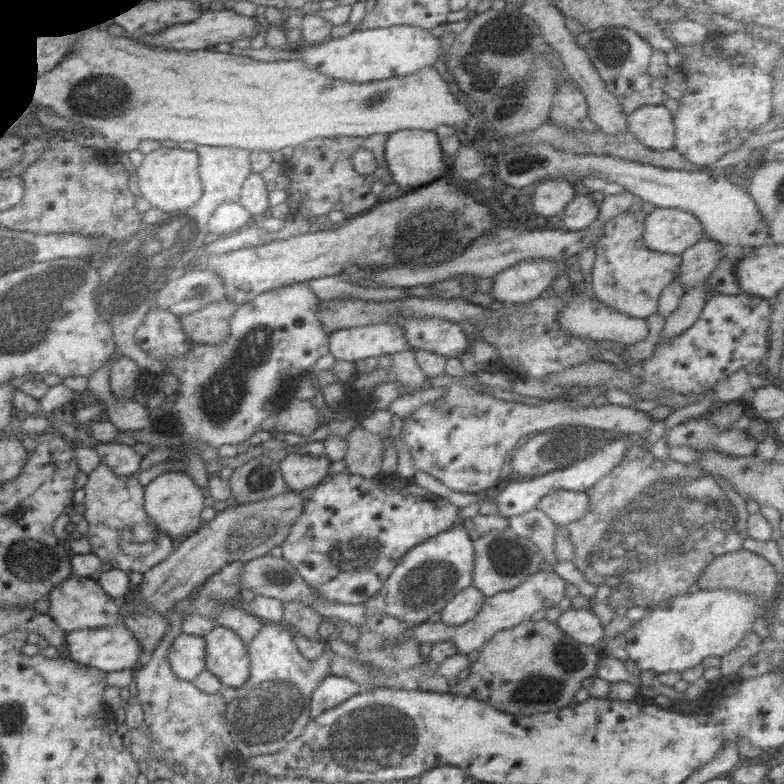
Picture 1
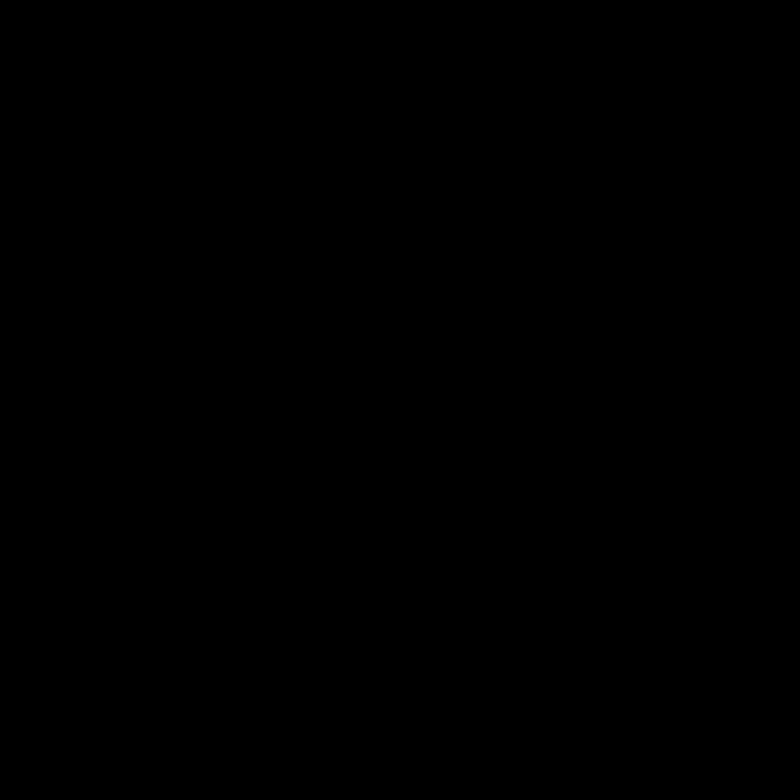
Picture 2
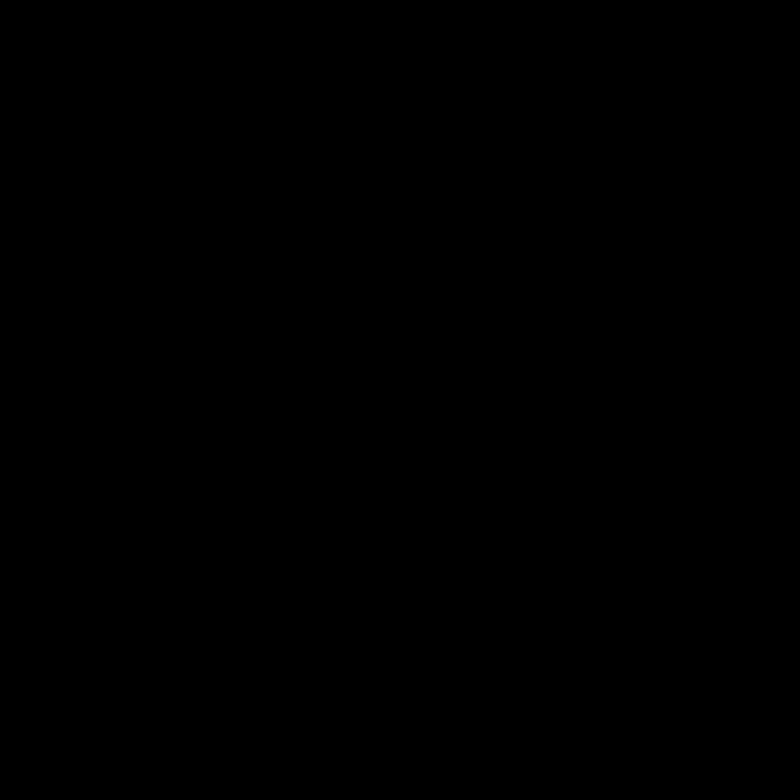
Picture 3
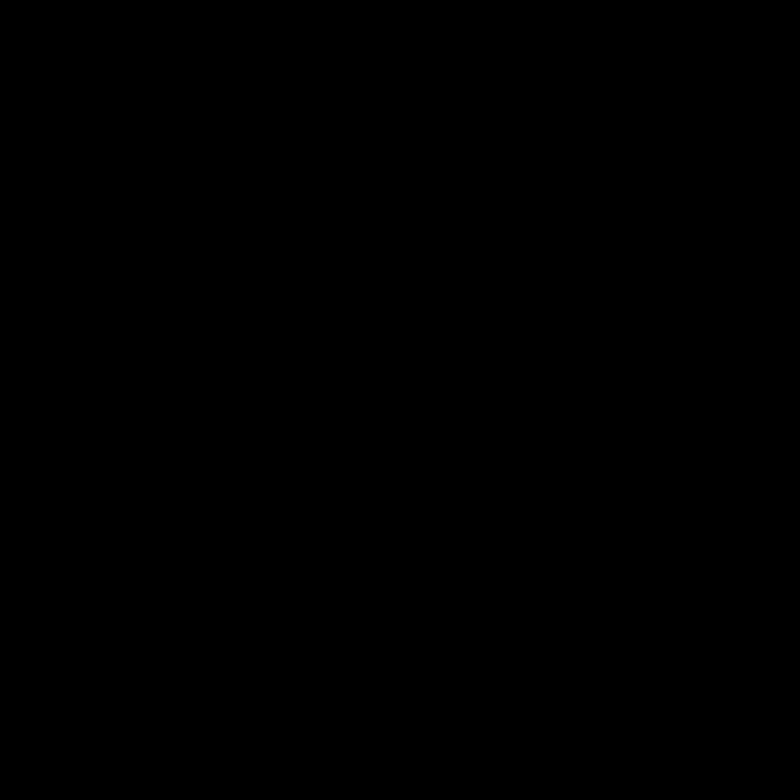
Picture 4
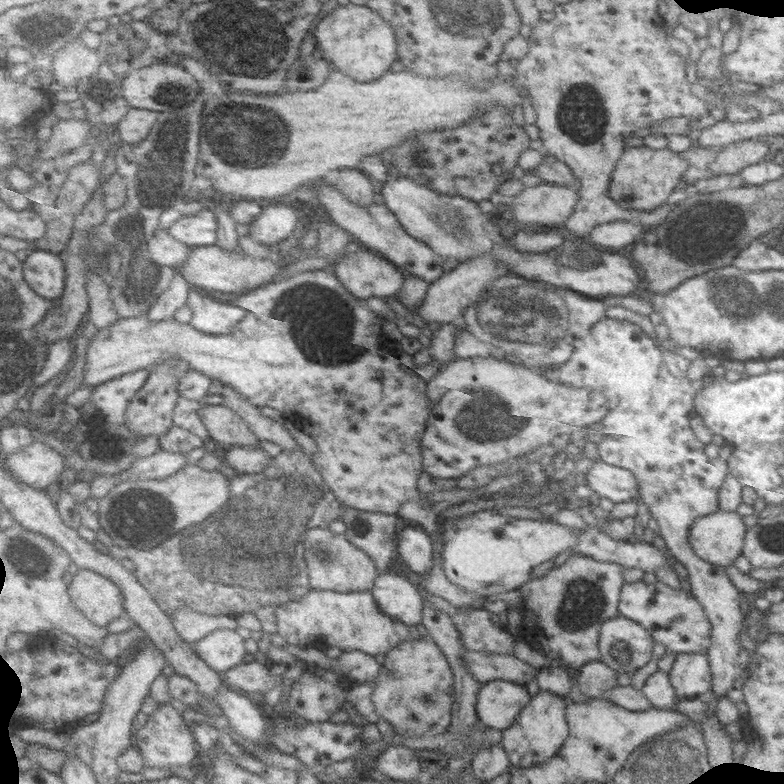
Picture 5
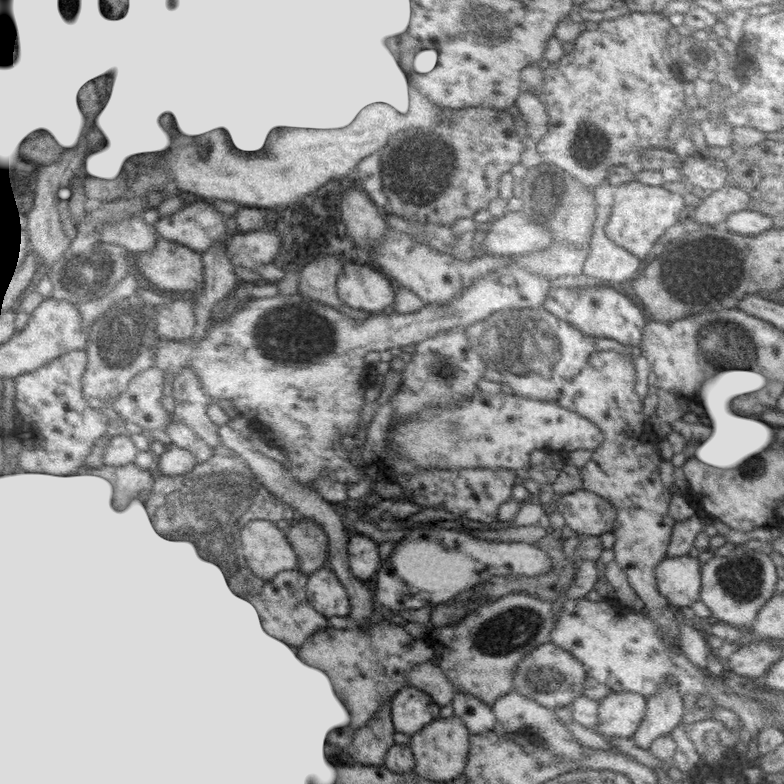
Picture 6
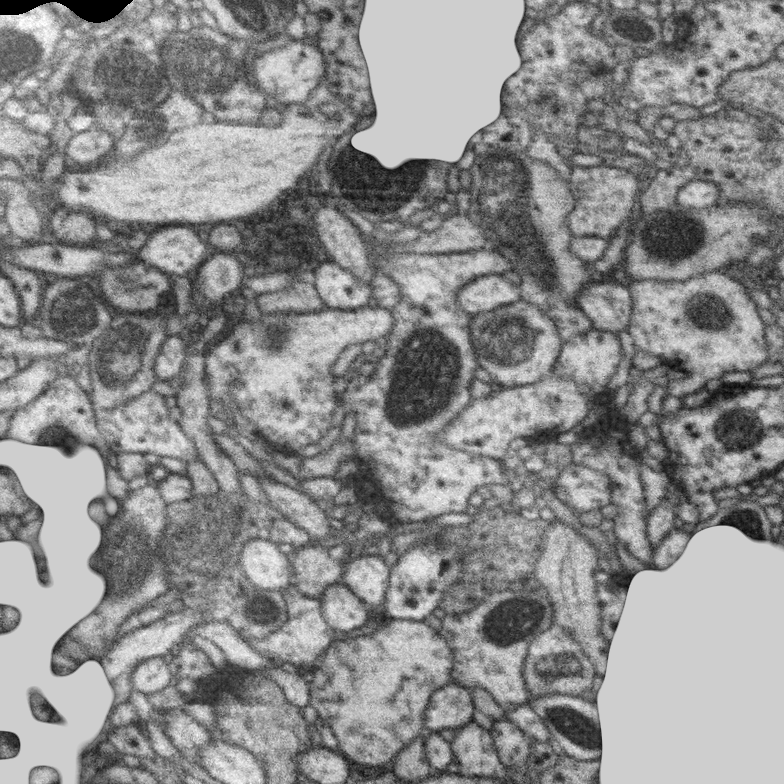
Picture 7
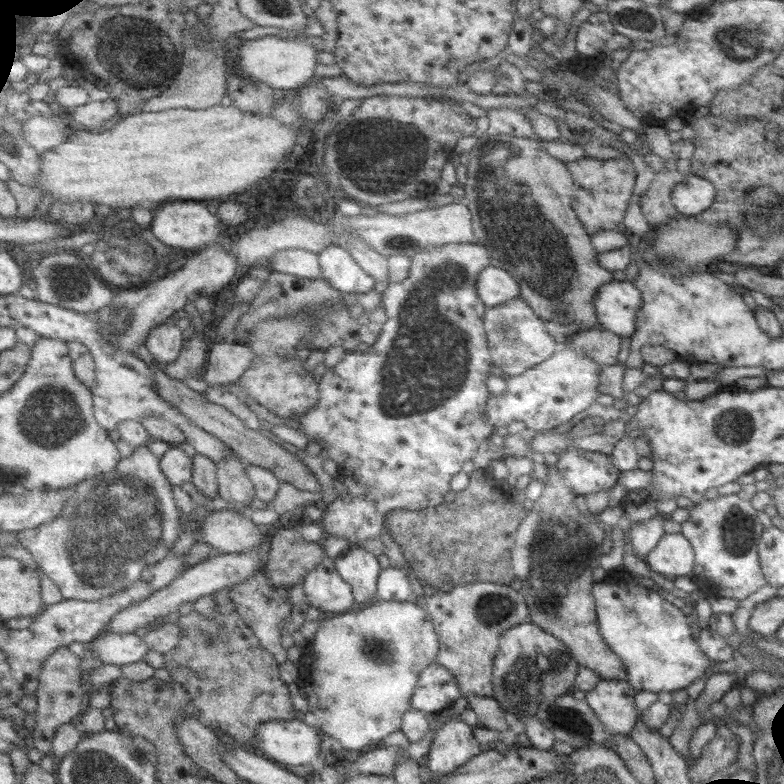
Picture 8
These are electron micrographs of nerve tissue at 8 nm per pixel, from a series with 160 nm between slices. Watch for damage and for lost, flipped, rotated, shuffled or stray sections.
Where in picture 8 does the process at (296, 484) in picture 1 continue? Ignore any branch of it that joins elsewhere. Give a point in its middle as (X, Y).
(589, 473)

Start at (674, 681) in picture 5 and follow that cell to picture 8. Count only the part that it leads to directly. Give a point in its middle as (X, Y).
(613, 700)

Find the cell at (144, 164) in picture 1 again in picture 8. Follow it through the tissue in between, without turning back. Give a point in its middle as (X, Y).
(603, 191)

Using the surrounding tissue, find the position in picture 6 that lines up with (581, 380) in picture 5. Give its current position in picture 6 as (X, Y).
(567, 412)

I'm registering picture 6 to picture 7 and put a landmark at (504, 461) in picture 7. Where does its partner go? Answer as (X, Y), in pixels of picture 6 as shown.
(527, 473)

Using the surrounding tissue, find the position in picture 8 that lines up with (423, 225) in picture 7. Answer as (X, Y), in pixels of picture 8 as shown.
(425, 210)

